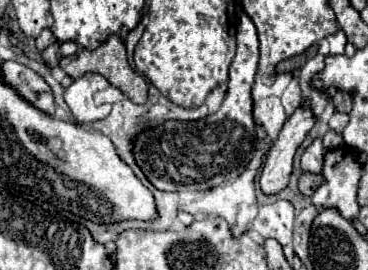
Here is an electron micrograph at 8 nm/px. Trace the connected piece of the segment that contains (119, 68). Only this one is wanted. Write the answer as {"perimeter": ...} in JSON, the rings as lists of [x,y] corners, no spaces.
{"perimeter":[[[109,36],[97,50],[81,50],[73,56],[63,56],[59,60],[59,66],[71,76],[71,78],[79,78],[87,72],[99,72],[103,74],[113,86],[117,86],[123,94],[127,94],[127,98],[135,104],[145,104],[147,100],[147,82],[143,76],[139,76],[135,70],[131,70],[127,58],[125,58],[125,46],[121,42],[119,36]]]}

